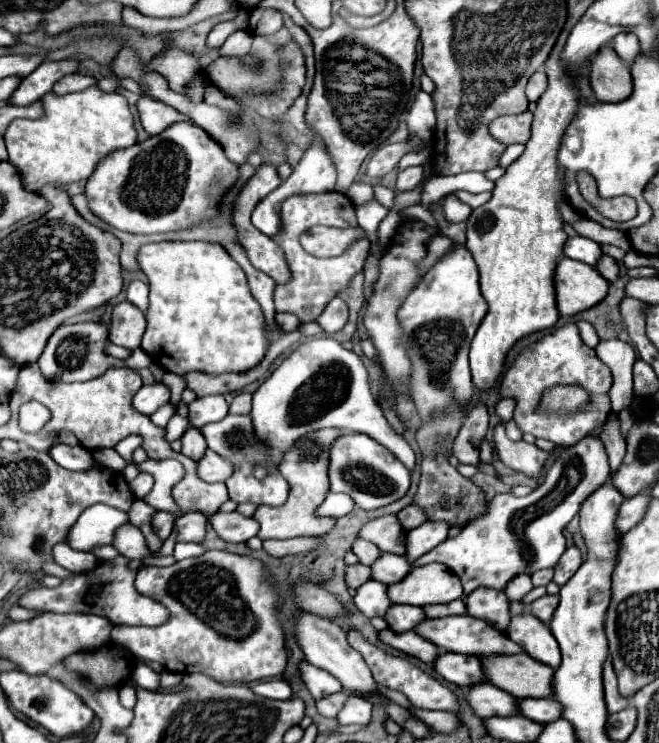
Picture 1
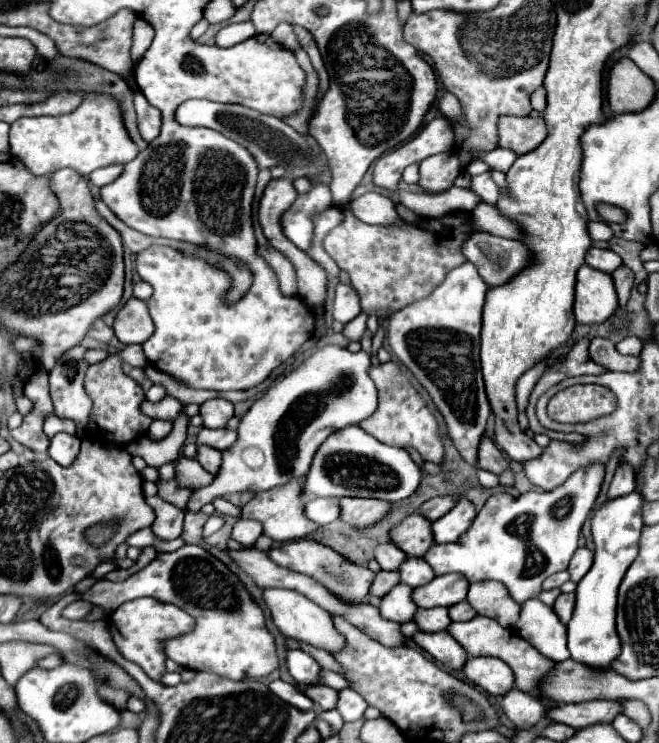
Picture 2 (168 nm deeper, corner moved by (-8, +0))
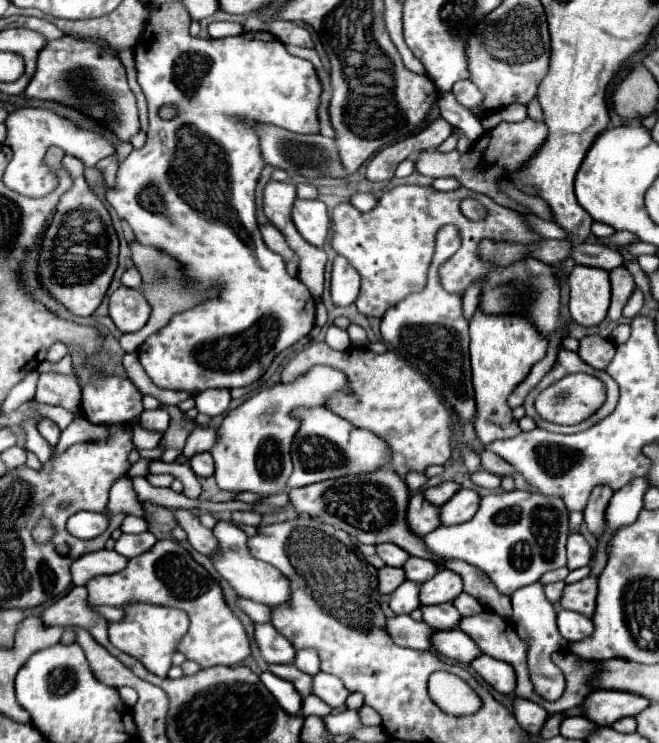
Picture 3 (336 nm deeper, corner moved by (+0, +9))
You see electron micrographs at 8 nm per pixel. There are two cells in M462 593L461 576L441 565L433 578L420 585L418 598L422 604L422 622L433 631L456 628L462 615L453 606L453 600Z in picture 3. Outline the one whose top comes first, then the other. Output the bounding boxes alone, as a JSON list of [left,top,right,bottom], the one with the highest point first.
[[418,565,463,606],[420,603,462,631]]

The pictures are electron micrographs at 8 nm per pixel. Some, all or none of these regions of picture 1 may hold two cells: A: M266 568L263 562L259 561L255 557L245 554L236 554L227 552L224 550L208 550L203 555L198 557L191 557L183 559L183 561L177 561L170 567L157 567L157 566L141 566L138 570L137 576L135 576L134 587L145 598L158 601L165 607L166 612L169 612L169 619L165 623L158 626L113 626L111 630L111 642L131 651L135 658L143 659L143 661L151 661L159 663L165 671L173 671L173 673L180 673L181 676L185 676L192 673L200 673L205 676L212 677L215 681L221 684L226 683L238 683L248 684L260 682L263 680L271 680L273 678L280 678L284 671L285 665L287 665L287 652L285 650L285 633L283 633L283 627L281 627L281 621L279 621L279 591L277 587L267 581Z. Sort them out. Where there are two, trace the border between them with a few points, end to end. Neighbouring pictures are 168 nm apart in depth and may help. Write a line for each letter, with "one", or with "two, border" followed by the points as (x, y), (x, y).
A: one

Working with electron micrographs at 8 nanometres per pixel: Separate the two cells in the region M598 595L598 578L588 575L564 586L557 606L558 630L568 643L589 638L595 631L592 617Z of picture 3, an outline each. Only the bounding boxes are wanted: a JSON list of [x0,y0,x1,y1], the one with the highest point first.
[[557,575,598,617],[557,608,595,644]]

